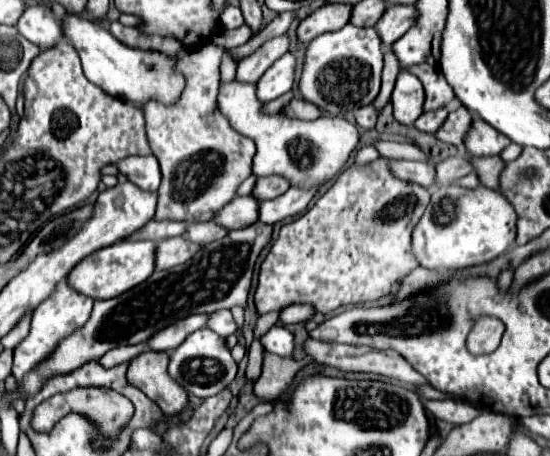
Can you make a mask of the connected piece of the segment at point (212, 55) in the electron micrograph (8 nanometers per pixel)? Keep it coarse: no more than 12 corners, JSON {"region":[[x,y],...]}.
{"region":[[223,47],[187,55],[183,99],[147,103],[155,219],[209,221],[251,175],[217,105]]}

